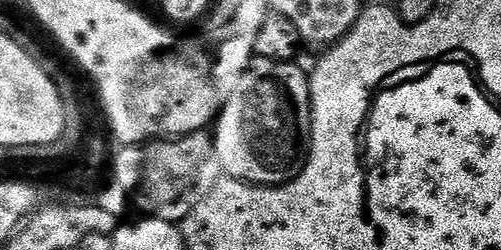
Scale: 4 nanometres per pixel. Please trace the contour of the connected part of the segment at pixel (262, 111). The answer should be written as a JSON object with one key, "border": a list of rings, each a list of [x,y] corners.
{"border":[[[265,60],[248,68],[247,73],[241,78],[237,90],[231,95],[229,102],[223,107],[222,112],[219,113],[214,121],[213,129],[215,128],[215,132],[213,131],[213,139],[215,141],[215,153],[219,159],[219,167],[226,175],[228,172],[233,179],[239,180],[235,182],[260,186],[278,186],[286,184],[288,180],[292,179],[293,173],[300,167],[301,161],[308,151],[311,139],[311,81],[308,73],[306,71],[302,72],[297,65],[298,63],[285,60]]]}

